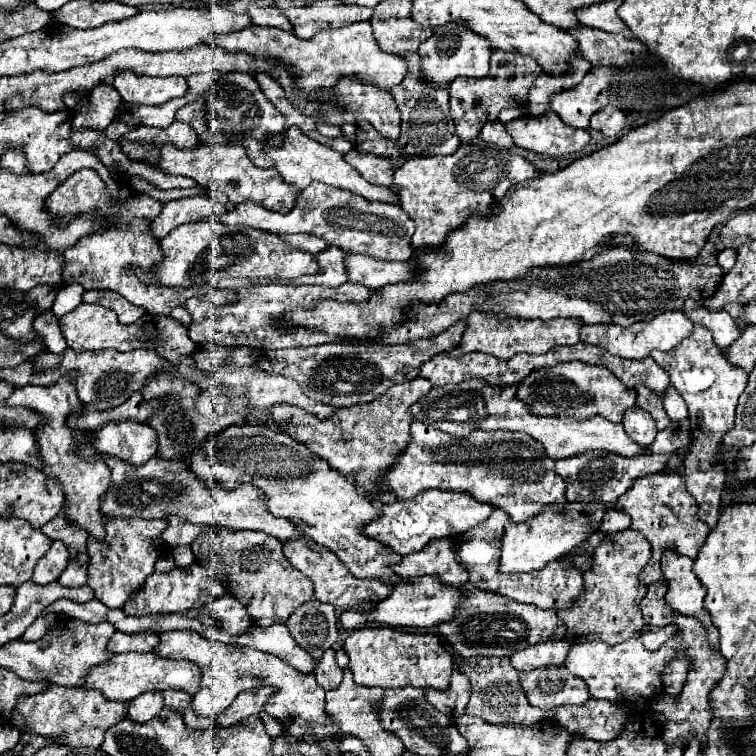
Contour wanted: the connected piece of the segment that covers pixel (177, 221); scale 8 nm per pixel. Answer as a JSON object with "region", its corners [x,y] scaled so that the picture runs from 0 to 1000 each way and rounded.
{"region":[[[253,259],[253,262],[237,262],[229,267],[216,270],[213,280],[200,291],[200,310],[205,317],[216,317],[229,302],[247,296],[247,294],[261,294],[276,286],[295,286],[298,275],[295,270],[284,267],[276,259]]]}

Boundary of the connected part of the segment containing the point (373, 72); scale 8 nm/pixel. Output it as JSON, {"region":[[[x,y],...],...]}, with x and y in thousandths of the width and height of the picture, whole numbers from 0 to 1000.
{"region":[[[470,29],[456,37],[446,37],[446,40],[425,40],[409,53],[398,53],[388,42],[377,42],[377,40],[366,40],[366,37],[329,34],[327,40],[276,50],[274,56],[279,61],[290,61],[303,69],[321,66],[335,74],[382,82],[382,87],[388,90],[388,98],[393,103],[393,114],[401,116],[403,122],[411,122],[425,114],[438,116],[451,101],[464,101],[464,98],[472,98],[475,106],[480,106],[480,108],[493,108],[499,114],[520,116],[538,98],[538,82],[534,77],[512,71],[499,61],[488,29]]]}

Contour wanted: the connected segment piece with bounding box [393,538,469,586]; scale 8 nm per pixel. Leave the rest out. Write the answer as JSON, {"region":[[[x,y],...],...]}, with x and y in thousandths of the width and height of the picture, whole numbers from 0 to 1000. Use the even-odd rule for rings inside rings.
{"region":[[[583,712],[567,717],[554,730],[536,735],[520,754],[533,765],[552,762],[575,762],[597,775],[610,775],[620,767],[620,757],[615,749],[604,743],[604,712]]]}

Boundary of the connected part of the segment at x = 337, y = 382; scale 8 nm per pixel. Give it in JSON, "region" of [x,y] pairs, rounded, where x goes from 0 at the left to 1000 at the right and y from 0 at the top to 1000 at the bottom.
{"region":[[[604,426],[575,447],[565,447],[565,450],[557,447],[525,458],[515,458],[515,455],[480,458],[480,455],[459,452],[459,455],[425,455],[409,460],[377,460],[377,463],[348,466],[337,481],[353,492],[388,500],[409,526],[454,540],[454,537],[493,532],[512,513],[546,503],[549,497],[554,497],[560,479],[565,479],[573,468],[599,463],[599,458],[610,452],[612,437],[615,437],[615,426]]]}

